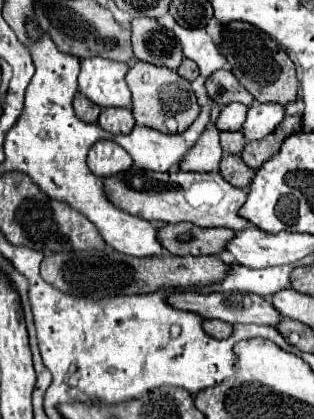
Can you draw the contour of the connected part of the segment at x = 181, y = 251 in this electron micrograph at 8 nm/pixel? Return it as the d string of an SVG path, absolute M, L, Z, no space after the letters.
M176 223L158 229L164 249L172 255L216 255L236 235L232 229L202 229L192 223Z

